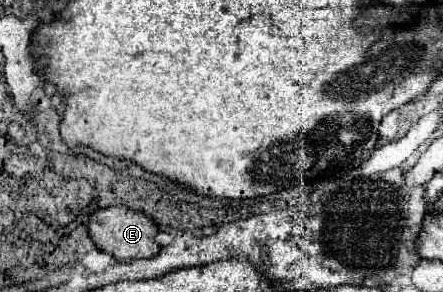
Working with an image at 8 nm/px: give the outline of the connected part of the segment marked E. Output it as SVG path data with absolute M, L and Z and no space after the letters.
M106 207L96 211L90 217L88 223L88 233L90 239L94 241L94 245L110 255L114 255L118 261L132 261L132 259L146 259L146 257L154 257L160 247L154 241L154 235L158 233L156 225L152 223L152 219L148 219L144 213L138 211L130 211L126 207Z

